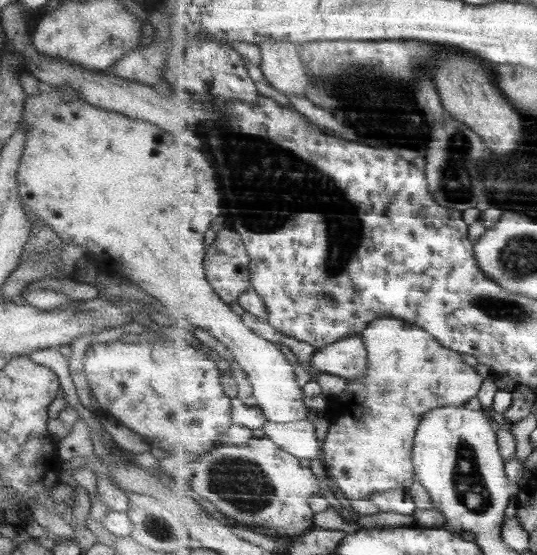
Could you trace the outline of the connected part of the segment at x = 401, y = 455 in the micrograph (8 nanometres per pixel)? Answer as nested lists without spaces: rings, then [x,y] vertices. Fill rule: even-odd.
[[[388,316],[386,318],[378,318],[374,322],[370,322],[370,326],[362,332],[362,338],[368,347],[369,363],[368,372],[362,378],[362,382],[350,382],[348,388],[341,395],[332,395],[328,398],[328,407],[330,414],[332,414],[332,423],[330,424],[329,431],[323,445],[324,457],[327,461],[327,466],[337,483],[337,486],[343,491],[348,499],[362,499],[368,500],[375,494],[383,492],[392,492],[393,490],[409,489],[414,486],[416,482],[416,468],[414,468],[414,442],[416,442],[416,432],[420,430],[423,418],[431,410],[442,408],[444,406],[461,406],[470,402],[472,398],[476,398],[484,386],[484,376],[476,370],[475,366],[470,366],[462,353],[457,350],[445,347],[431,332],[424,330],[423,327],[410,323],[407,320],[394,318]]]

